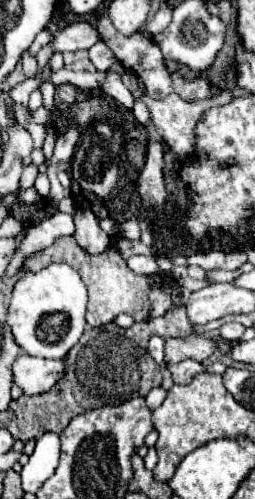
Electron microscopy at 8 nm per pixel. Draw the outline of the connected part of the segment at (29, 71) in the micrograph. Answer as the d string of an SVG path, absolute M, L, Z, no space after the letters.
M29 50L21 56L21 64L23 64L25 76L35 76L35 72L37 72L37 58L33 54L29 54Z

